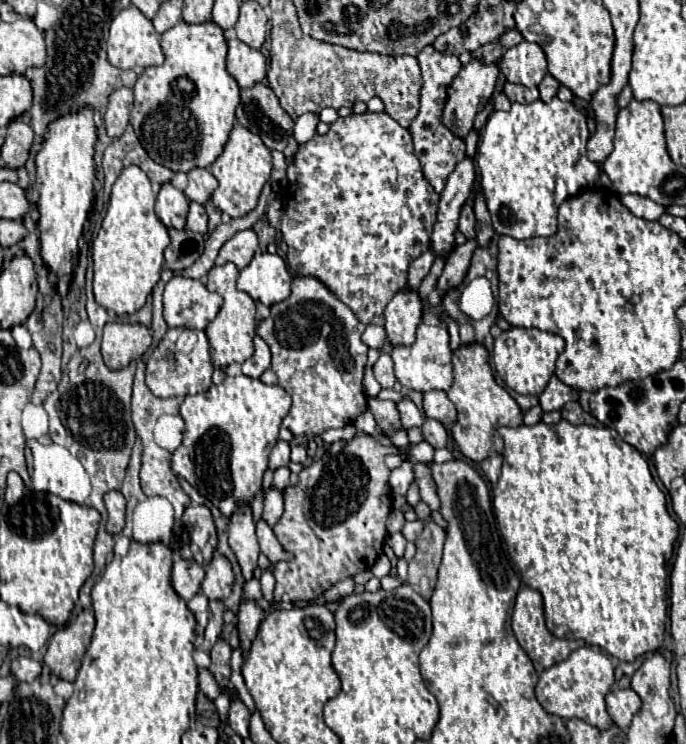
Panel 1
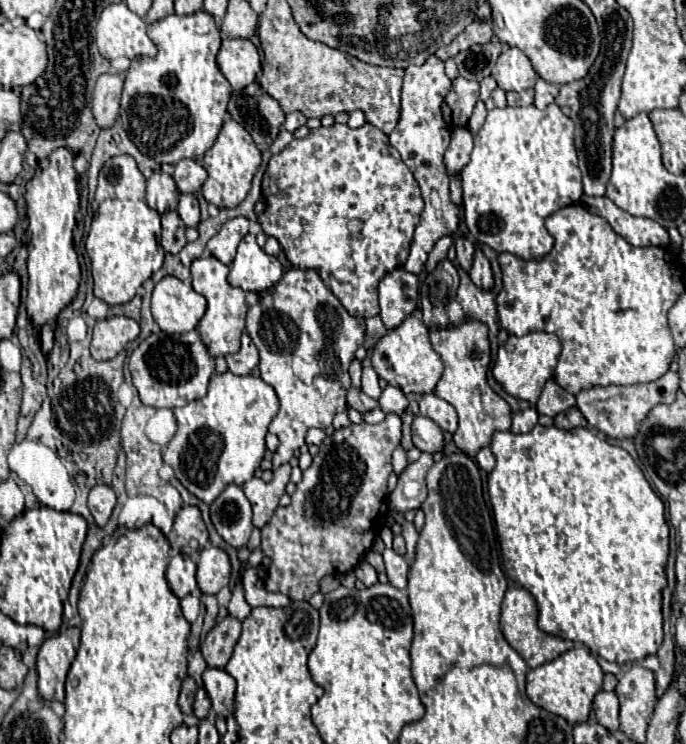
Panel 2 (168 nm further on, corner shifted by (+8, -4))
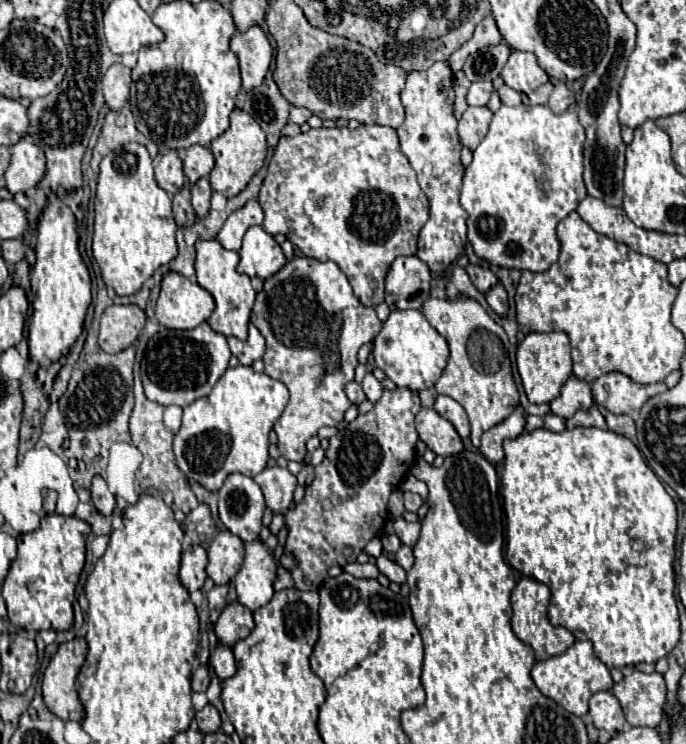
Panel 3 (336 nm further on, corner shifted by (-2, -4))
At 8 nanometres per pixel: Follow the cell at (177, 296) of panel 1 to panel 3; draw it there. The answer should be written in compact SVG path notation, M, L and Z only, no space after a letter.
M170 272L162 280L162 292L156 304L156 318L162 326L174 330L192 330L206 322L214 310L214 298L202 286Z

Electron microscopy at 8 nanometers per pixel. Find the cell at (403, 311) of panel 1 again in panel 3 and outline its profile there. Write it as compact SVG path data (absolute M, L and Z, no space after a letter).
M400 256L386 276L386 304L390 310L422 308L430 294L430 270L416 256Z

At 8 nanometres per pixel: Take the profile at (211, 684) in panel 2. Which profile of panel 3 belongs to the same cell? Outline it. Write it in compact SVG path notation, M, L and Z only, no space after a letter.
M216 646L216 650L210 656L210 664L216 672L216 676L220 678L220 682L224 682L226 678L230 678L230 674L234 674L236 666L234 666L234 654L228 646Z

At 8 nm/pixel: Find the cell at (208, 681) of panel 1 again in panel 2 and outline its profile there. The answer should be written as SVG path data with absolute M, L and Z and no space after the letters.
M198 690L196 692L196 700L194 700L194 716L198 718L198 720L202 720L202 718L206 718L208 714L210 714L210 698L208 698L208 694L206 694L206 690Z

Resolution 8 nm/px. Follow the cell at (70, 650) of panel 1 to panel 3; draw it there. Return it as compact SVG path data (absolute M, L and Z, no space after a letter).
M74 638L62 642L50 658L42 678L42 694L50 712L62 720L82 720L82 704L78 700L76 676L86 660L86 640Z

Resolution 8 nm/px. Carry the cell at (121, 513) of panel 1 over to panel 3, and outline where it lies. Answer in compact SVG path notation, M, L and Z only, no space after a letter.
M96 476L92 482L92 502L102 516L110 516L116 508L116 498L114 494L110 494L106 480L102 476Z

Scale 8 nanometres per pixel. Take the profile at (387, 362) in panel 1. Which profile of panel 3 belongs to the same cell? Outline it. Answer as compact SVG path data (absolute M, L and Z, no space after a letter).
M368 372L368 374L366 374L366 378L364 378L364 382L362 382L362 388L364 388L366 398L368 398L370 402L378 402L378 398L382 398L384 388L382 388L380 380L378 380L372 372Z

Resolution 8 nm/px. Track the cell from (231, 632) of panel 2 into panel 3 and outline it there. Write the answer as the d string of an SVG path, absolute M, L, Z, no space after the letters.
M234 602L222 610L222 614L214 626L214 632L216 632L220 644L232 648L236 642L246 638L252 628L254 628L252 612L246 610L246 606Z

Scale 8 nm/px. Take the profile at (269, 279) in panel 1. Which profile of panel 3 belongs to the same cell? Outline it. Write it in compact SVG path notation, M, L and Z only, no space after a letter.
M252 226L244 234L244 242L238 254L238 272L250 278L258 276L260 280L272 278L288 262L280 244L268 232L264 232L262 226Z

